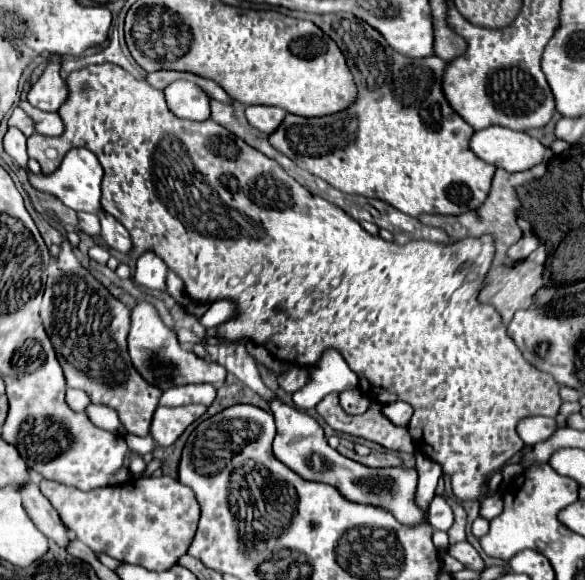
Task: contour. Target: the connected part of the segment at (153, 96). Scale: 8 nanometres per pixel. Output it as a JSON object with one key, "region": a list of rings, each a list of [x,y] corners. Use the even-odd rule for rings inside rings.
{"region":[[[89,64],[81,70],[75,70],[67,76],[67,88],[69,96],[59,108],[59,116],[65,124],[65,130],[61,136],[41,136],[33,134],[27,140],[27,152],[31,158],[35,158],[41,164],[41,172],[53,172],[63,156],[77,146],[83,146],[91,150],[97,160],[103,166],[103,182],[101,182],[101,208],[111,214],[117,222],[121,222],[131,236],[133,250],[129,256],[137,260],[145,252],[157,254],[181,280],[185,286],[185,294],[193,302],[217,302],[217,300],[231,300],[235,304],[235,316],[229,322],[223,322],[217,326],[218,334],[228,340],[249,338],[253,344],[265,346],[277,360],[299,364],[305,368],[315,366],[323,352],[333,348],[343,354],[349,368],[359,376],[359,390],[365,392],[367,398],[379,402],[379,404],[391,404],[397,400],[403,400],[413,406],[414,415],[408,424],[409,434],[413,442],[417,444],[417,452],[425,454],[429,460],[437,462],[445,474],[451,476],[453,492],[459,500],[475,500],[481,498],[481,486],[489,472],[501,468],[509,458],[521,452],[521,438],[517,434],[517,424],[527,416],[549,416],[555,418],[561,406],[559,398],[559,384],[545,372],[537,372],[529,362],[521,358],[521,352],[513,344],[513,340],[507,336],[505,326],[501,324],[501,316],[493,310],[493,306],[485,306],[477,302],[477,290],[481,288],[481,282],[489,270],[489,262],[493,258],[493,238],[465,238],[453,244],[435,244],[425,240],[411,240],[403,246],[395,242],[385,242],[379,236],[371,236],[365,232],[353,218],[349,218],[343,210],[337,210],[331,202],[325,202],[323,198],[317,198],[309,194],[305,188],[299,186],[297,180],[293,180],[277,162],[269,160],[261,152],[247,146],[243,140],[237,140],[233,134],[229,134],[223,126],[217,126],[217,122],[185,122],[181,118],[175,118],[171,110],[165,104],[163,92],[149,86],[147,82],[135,80],[129,72],[125,72],[121,66],[115,64]],[[263,264],[261,274],[251,274],[251,266]]]}

